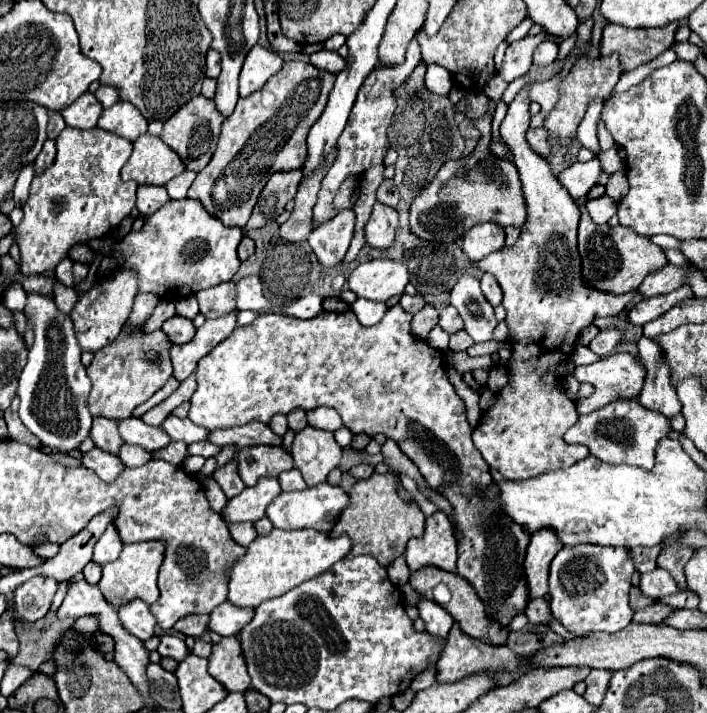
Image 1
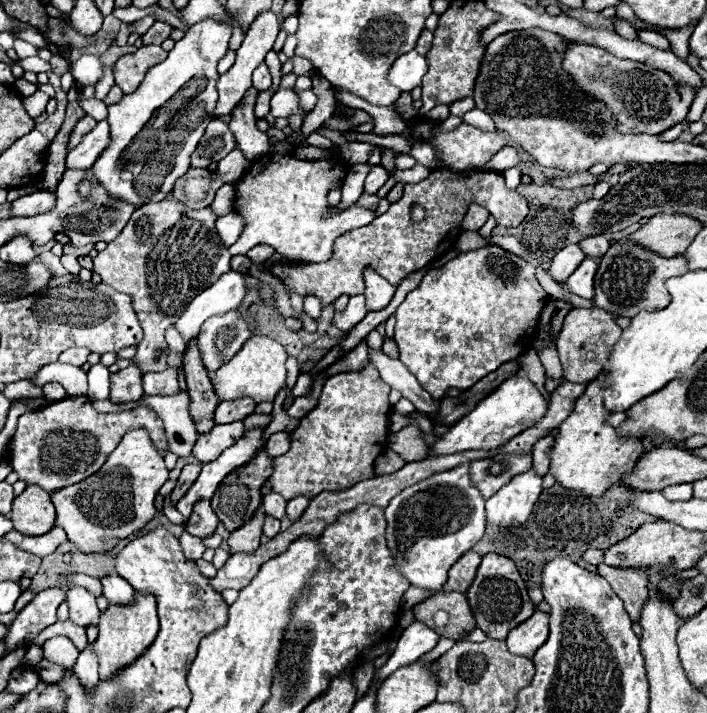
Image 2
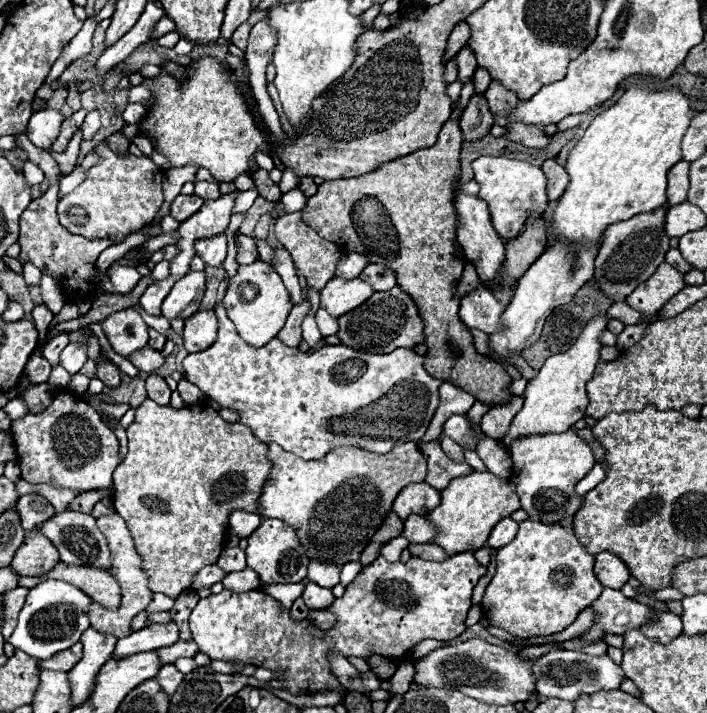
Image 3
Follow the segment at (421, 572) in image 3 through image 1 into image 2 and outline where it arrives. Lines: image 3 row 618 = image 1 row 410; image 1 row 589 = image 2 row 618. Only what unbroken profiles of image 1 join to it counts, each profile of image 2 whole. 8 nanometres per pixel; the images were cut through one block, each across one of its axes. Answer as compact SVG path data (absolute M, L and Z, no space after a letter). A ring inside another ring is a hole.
M486 554L482 558L482 564L478 566L476 578L470 584L466 598L470 602L470 608L476 618L476 628L484 630L486 636L496 636L496 640L506 640L508 632L528 620L528 616L534 614L534 604L528 598L528 590L524 580L520 578L520 572L512 560L498 556L498 554Z

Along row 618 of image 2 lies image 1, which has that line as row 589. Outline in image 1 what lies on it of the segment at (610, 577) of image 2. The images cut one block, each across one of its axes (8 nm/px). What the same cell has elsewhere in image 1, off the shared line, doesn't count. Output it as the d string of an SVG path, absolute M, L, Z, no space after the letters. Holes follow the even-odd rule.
M632 588L630 590L630 606L632 606L632 610L640 610L640 608L644 608L648 604L654 604L654 600L648 598L648 596L644 596L640 592L640 588Z

